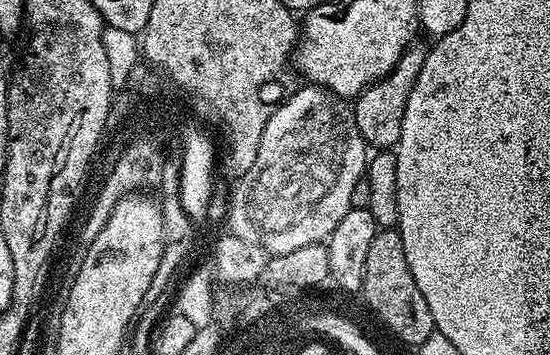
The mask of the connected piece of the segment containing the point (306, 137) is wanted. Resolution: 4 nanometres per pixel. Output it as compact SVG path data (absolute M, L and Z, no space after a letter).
M302 85L302 88L291 99L284 100L279 107L277 104L271 110L268 117L268 125L264 125L264 137L260 137L260 153L256 153L256 161L252 165L252 169L248 169L248 173L244 178L237 180L233 184L234 192L230 195L230 219L234 222L232 234L236 237L244 237L244 241L252 241L252 245L260 245L266 251L267 256L270 257L292 253L292 249L304 249L304 245L322 243L329 239L330 234L336 229L336 225L340 225L340 221L344 221L344 213L350 211L352 189L356 189L356 181L364 178L367 162L368 145L364 141L360 129L356 129L356 117L354 116L353 106L347 100L339 97L339 95L334 95L331 91L327 91L325 87Z

